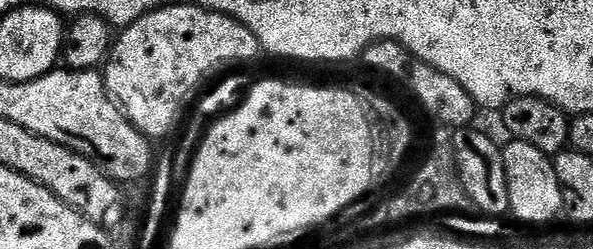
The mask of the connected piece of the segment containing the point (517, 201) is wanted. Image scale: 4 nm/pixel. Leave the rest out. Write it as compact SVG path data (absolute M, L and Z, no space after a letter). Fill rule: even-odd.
M510 138L508 142L501 147L501 156L509 198L509 215L521 223L551 222L560 211L562 214L566 210L565 192L561 189L552 158L522 139Z

